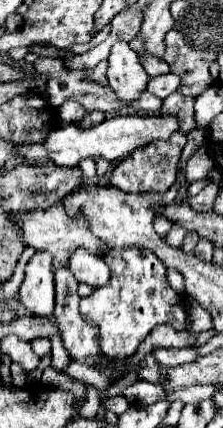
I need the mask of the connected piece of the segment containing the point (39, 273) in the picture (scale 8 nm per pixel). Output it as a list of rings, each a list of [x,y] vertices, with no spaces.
[[[35,252],[25,268],[25,278],[19,288],[19,302],[31,316],[51,316],[55,308],[53,266],[47,252]]]

